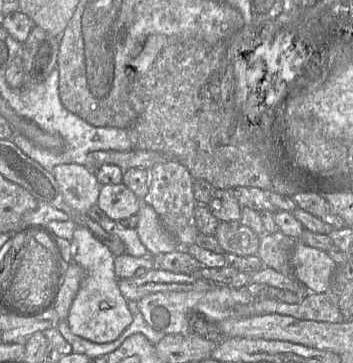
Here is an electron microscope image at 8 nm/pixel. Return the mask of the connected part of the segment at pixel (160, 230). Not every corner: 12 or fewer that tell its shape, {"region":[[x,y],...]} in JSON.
{"region":[[143,201],[135,229],[150,256],[180,249]]}

